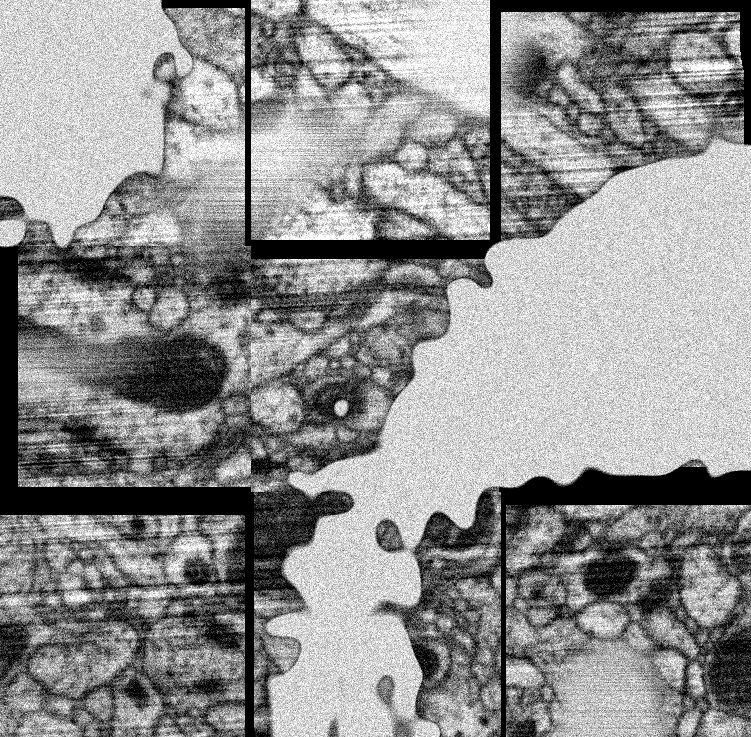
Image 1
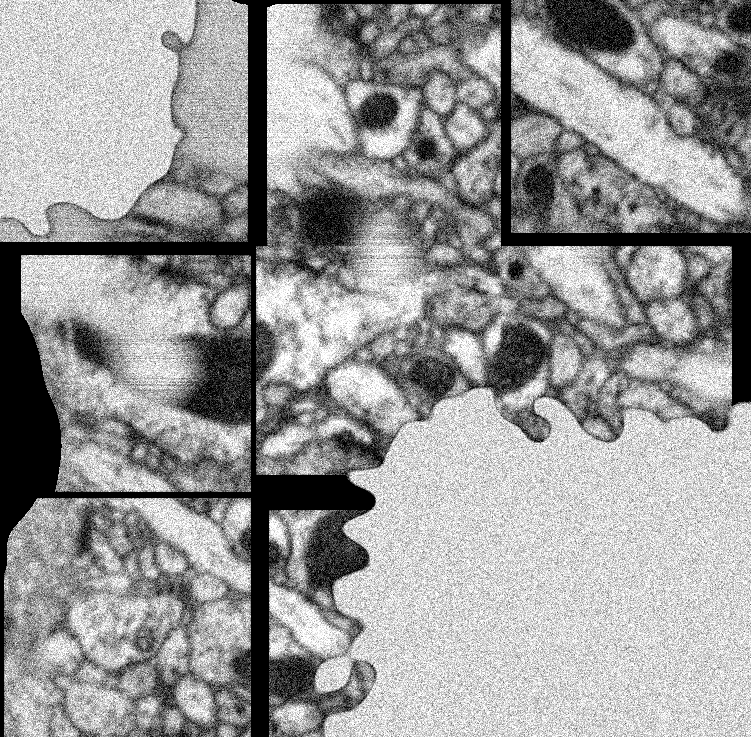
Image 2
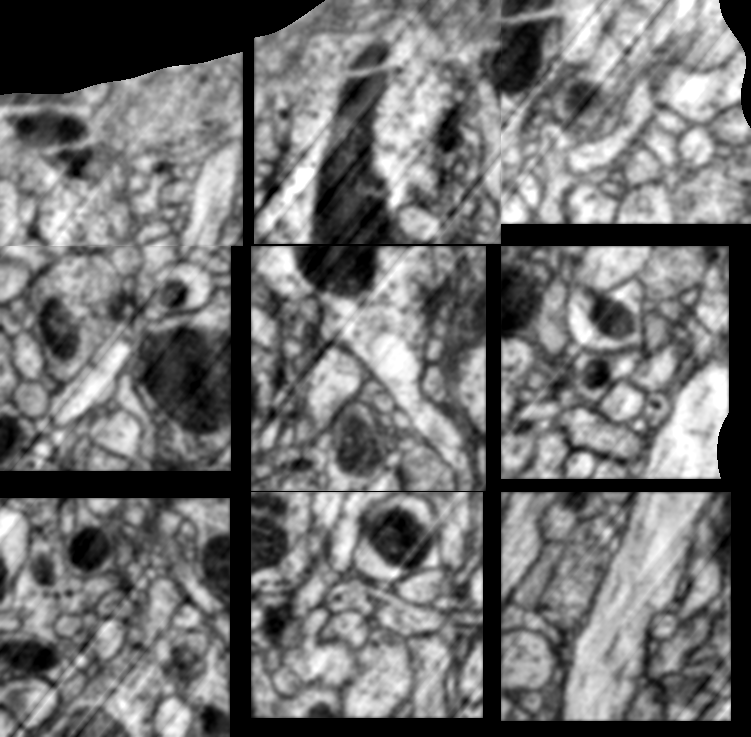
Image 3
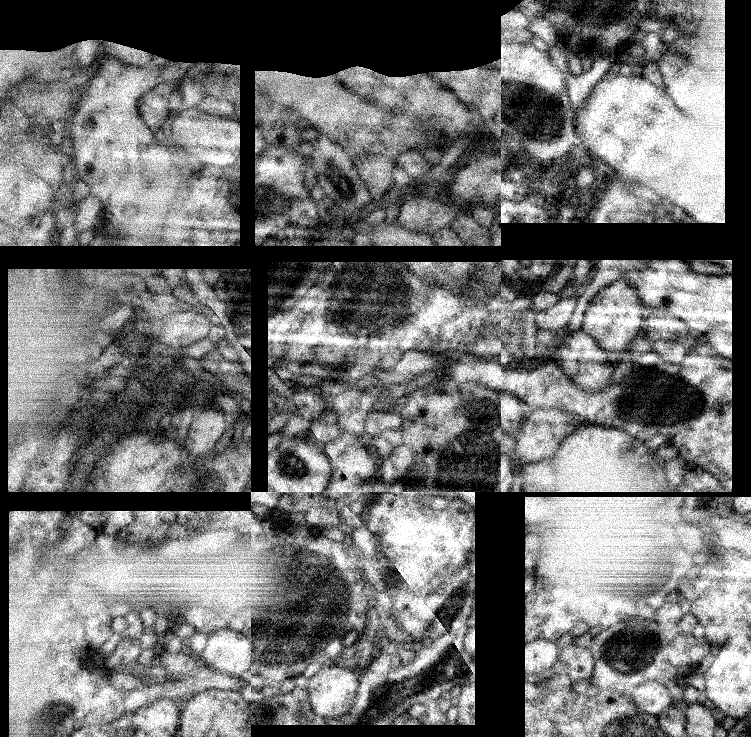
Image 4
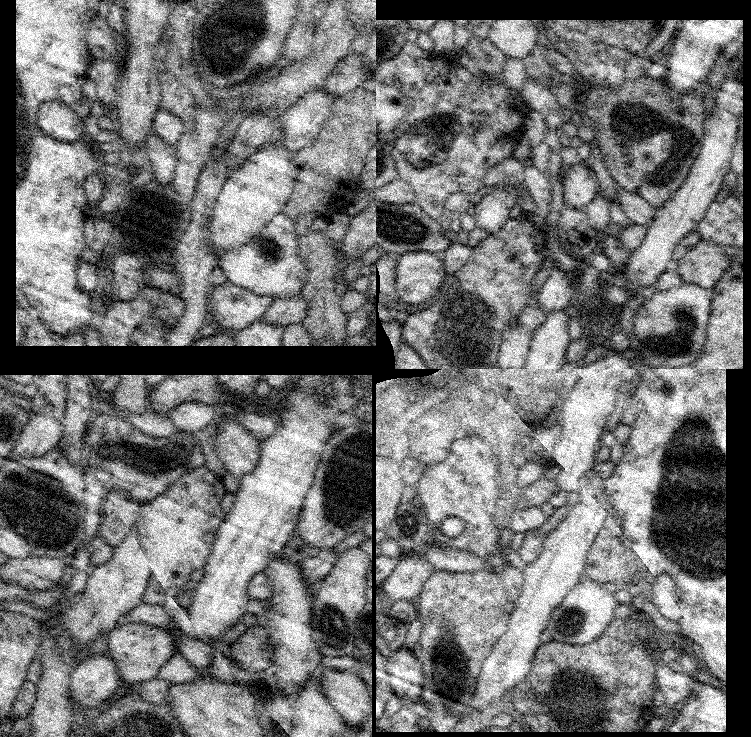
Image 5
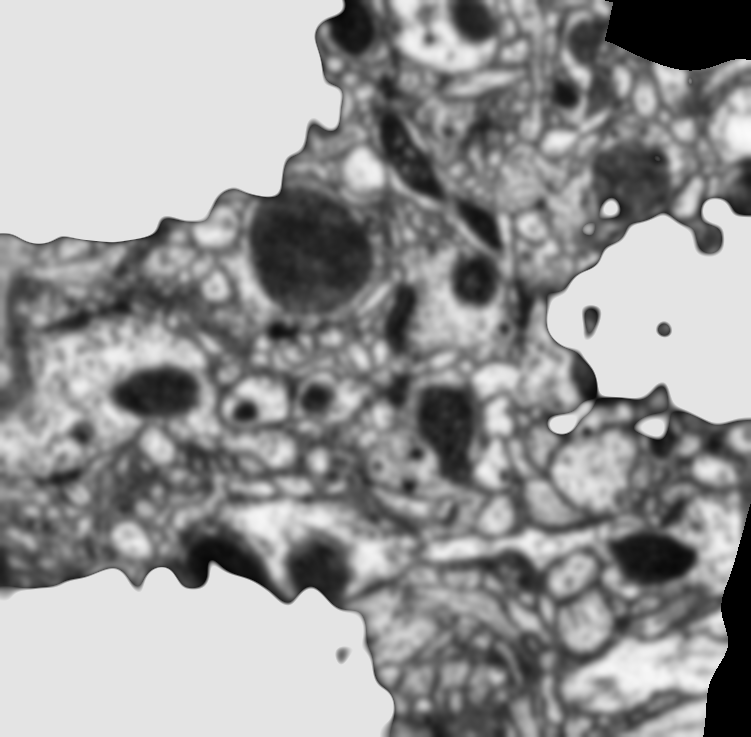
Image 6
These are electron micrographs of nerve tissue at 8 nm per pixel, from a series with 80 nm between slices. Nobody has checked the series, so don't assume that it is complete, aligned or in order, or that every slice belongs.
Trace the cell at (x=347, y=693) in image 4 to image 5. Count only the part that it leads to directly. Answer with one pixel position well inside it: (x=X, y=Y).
(x=515, y=36)

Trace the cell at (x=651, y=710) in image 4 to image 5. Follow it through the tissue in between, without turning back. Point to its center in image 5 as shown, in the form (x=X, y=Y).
(x=557, y=292)

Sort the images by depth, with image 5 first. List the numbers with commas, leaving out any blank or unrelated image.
5, 2, 3, 1, 6, 4

